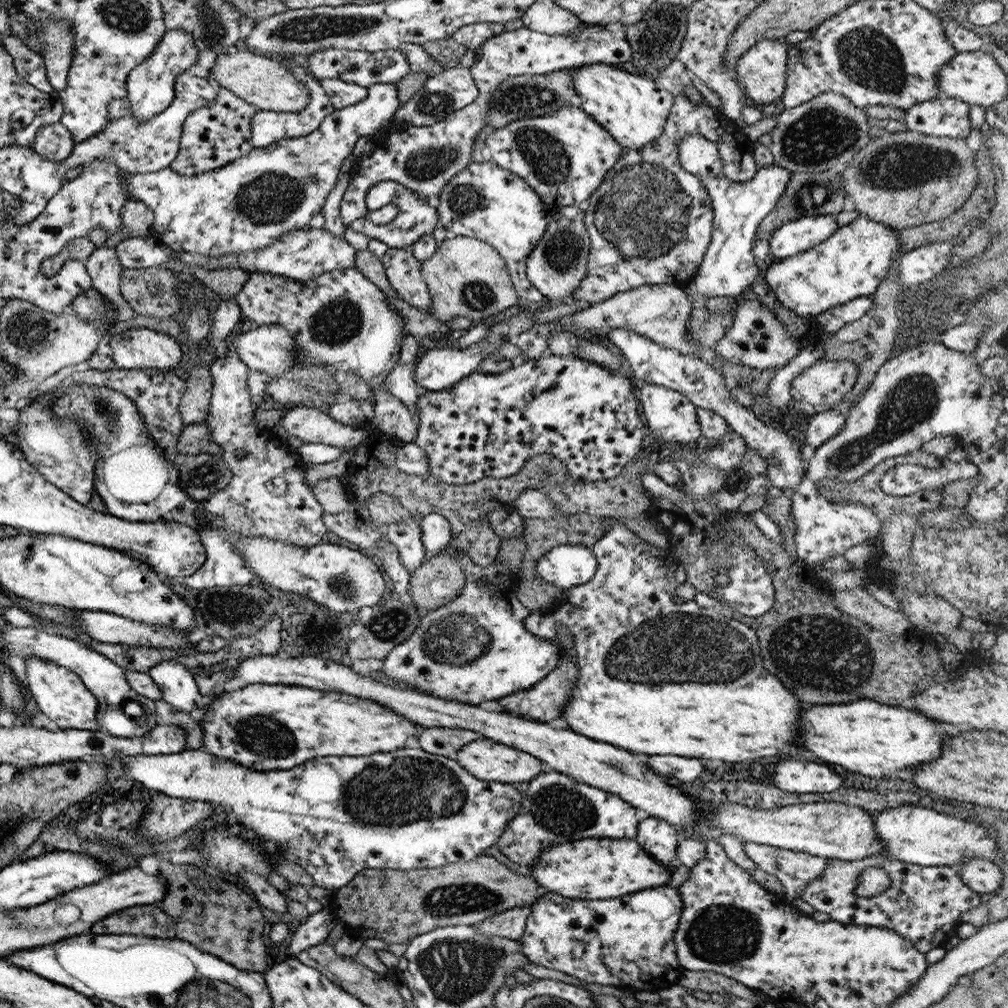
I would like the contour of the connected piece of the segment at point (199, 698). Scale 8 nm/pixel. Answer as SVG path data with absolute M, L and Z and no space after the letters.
M160 659L156 666L149 669L148 674L160 688L160 698L179 712L191 714L212 702L211 696L201 695L192 674L173 659Z

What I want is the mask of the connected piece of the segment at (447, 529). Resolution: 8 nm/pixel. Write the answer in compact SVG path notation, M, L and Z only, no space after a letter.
M428 514L420 518L421 541L427 555L445 553L449 548L453 531L441 514Z

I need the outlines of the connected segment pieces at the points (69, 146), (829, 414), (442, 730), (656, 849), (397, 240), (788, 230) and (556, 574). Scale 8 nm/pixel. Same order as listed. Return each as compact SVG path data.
M58 121L40 127L31 148L46 160L60 162L70 156L75 143L72 133Z
M836 404L827 411L813 415L805 432L802 458L807 461L822 444L841 432L849 413L849 408Z
M432 727L421 730L416 745L424 752L453 758L460 748L483 737L483 734L473 730L456 727Z
M651 816L639 822L635 841L663 866L675 870L679 865L677 844L681 838L678 828L665 820Z
M385 180L374 184L368 190L368 198L384 198L384 206L386 204L399 204L400 213L396 216L396 219L385 226L377 226L367 220L366 216L362 216L362 218L354 220L348 228L366 235L368 239L382 241L382 243L386 244L386 247L410 249L412 244L416 244L416 240L420 240L424 234L428 234L428 236L434 234L436 226L439 225L440 218L435 203L431 203L428 199L420 199L420 196L416 195L412 190L396 182Z
M817 214L786 222L770 236L769 253L779 259L799 255L839 230L835 214Z
M564 544L551 548L538 559L538 576L563 589L587 583L597 569L597 562L592 547L578 544Z

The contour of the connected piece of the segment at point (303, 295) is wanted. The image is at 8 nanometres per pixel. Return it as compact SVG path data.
M356 267L331 270L310 280L289 278L283 275L256 272L244 283L236 296L242 315L253 320L256 326L282 325L292 334L297 342L297 364L289 370L298 371L310 363L322 367L329 377L340 376L341 379L354 372L361 376L371 387L375 403L373 425L388 436L395 437L400 444L415 443L418 417L413 417L409 408L392 396L383 386L393 364L400 359L400 344L406 332L404 320L391 308L388 297L383 294L376 284L372 283Z

